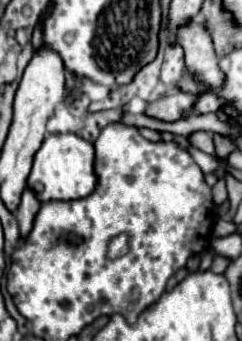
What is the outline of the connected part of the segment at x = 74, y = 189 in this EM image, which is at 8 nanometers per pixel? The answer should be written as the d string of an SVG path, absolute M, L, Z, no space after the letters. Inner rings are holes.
M54 133L48 135L42 141L42 147L34 155L34 165L28 175L28 187L36 193L38 201L70 201L70 199L82 199L88 197L98 183L96 171L94 171L94 159L96 151L94 145L80 135L74 133Z

